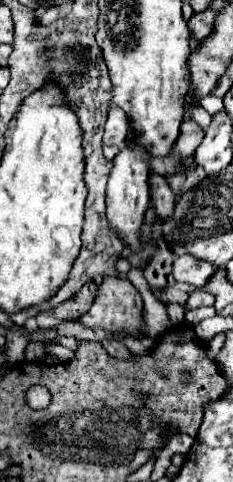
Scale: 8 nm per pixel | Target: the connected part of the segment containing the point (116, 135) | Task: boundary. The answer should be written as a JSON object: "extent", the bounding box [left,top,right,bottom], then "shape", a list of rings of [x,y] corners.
{"extent":[103,105,129,147],"shape":[[[113,105],[109,109],[109,117],[107,117],[107,123],[105,123],[103,143],[121,147],[127,141],[127,135],[129,135],[129,119],[127,119],[123,109]]]}

